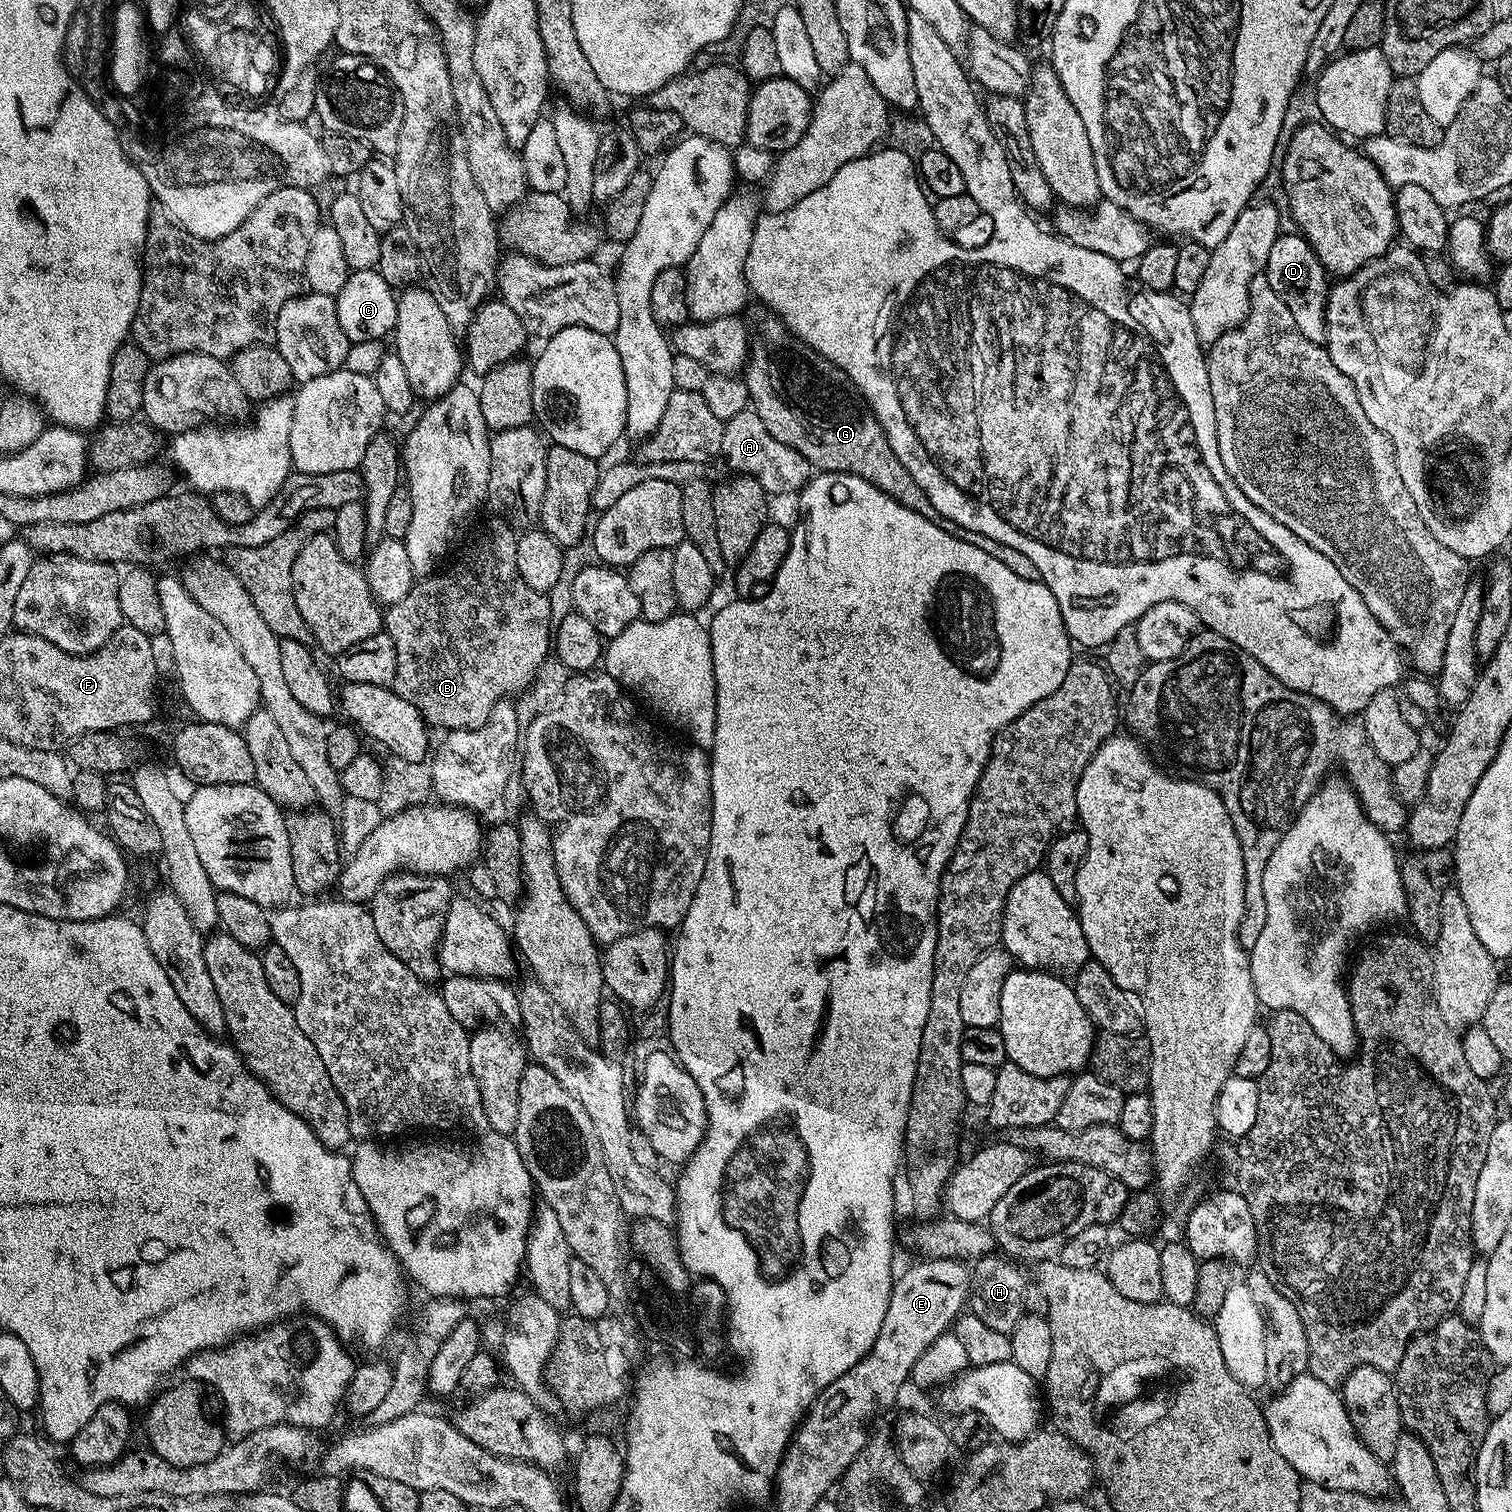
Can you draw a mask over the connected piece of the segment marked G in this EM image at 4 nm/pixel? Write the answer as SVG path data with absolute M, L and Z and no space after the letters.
M763 306L755 307L749 307L746 312L750 331L748 363L742 379L748 387L751 411L762 418L766 430L770 430L778 442L786 442L798 450L798 454L802 454L802 458L806 458L817 473L854 474L870 482L870 486L878 486L878 490L894 498L894 502L922 514L922 518L934 521L939 528L946 530L946 534L954 534L962 538L962 542L970 542L970 546L986 550L990 558L998 558L998 562L1014 570L1018 578L1040 580L1038 566L1034 566L1034 562L1030 562L1022 550L1014 550L1014 546L986 538L986 534L966 530L958 526L958 522L950 522L950 518L938 514L930 498L926 498L926 490L914 482L910 470L906 470L906 466L898 462L898 454L890 450L890 442L878 418L846 373L799 340L773 312Z

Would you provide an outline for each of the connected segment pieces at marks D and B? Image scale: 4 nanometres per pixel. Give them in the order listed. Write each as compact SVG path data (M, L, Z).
M1281 234L1274 246L1270 246L1270 258L1266 258L1262 275L1270 282L1270 286L1274 286L1282 302L1286 302L1298 330L1302 330L1302 334L1306 334L1310 342L1324 344L1330 276L1308 241L1299 234Z
M503 518L491 519L469 538L468 549L445 572L440 570L431 576L417 579L412 585L410 594L406 594L406 598L398 602L387 605L382 616L383 631L387 632L394 642L394 650L398 652L398 668L394 670L394 678L390 687L399 696L406 698L410 706L417 708L424 715L425 724L433 729L466 730L485 724L499 700L515 697L515 692L524 692L531 686L536 671L543 666L544 659L550 656L550 649L554 644L554 616L552 620L552 604L548 601L549 597L545 593L526 586L526 582L522 582L522 574L518 574L517 529Z

